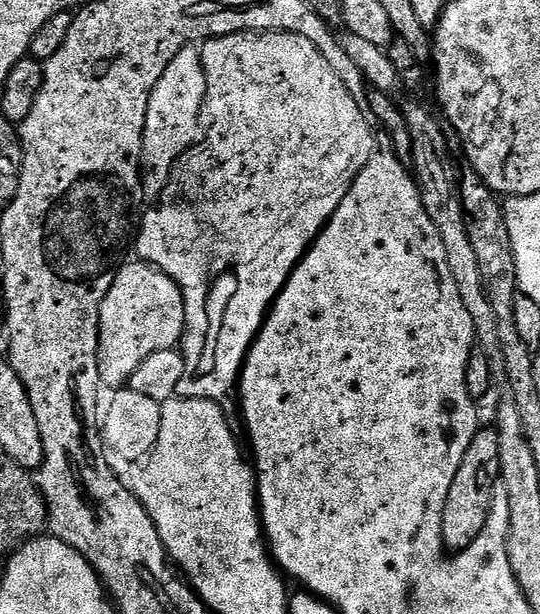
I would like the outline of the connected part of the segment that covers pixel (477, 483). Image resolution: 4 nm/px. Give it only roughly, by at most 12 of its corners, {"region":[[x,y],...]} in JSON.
{"region":[[478,429],[443,512],[446,551],[489,521],[501,466],[497,431]]}

